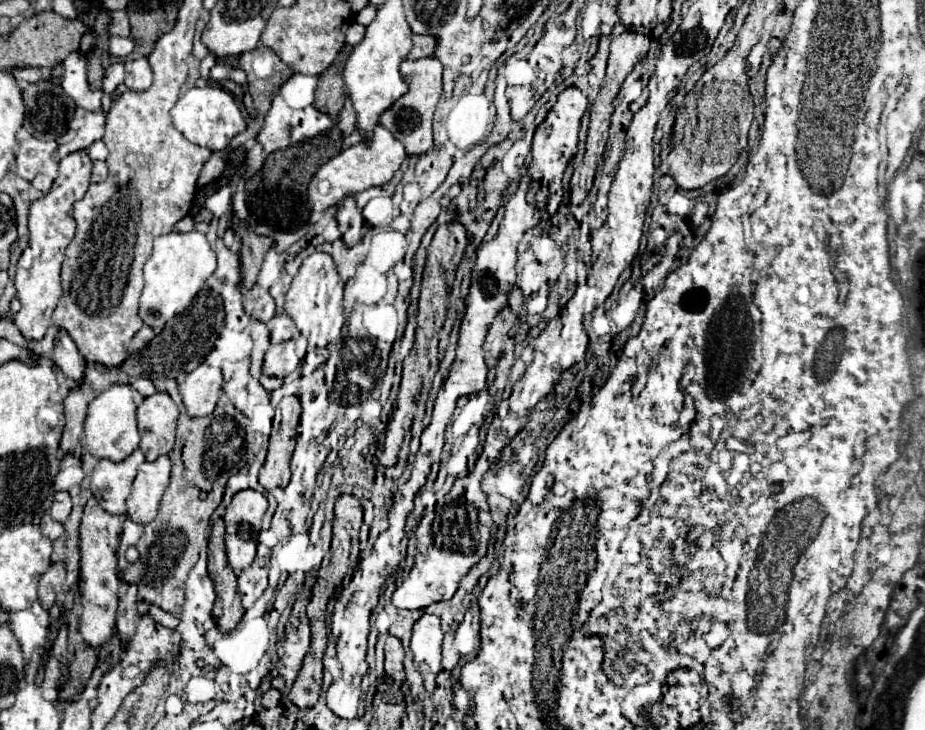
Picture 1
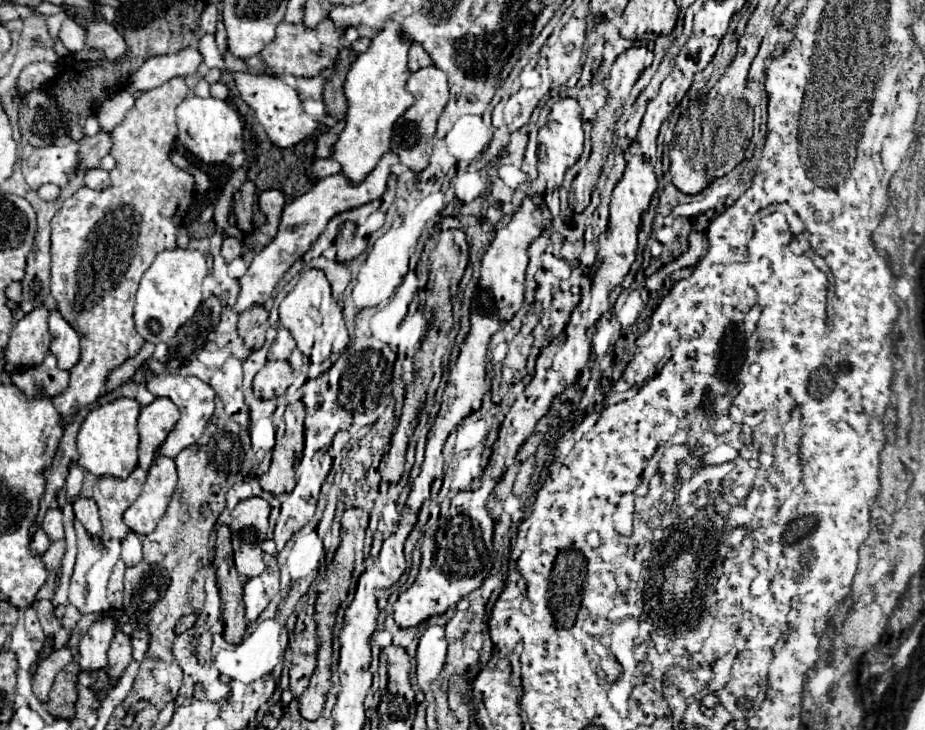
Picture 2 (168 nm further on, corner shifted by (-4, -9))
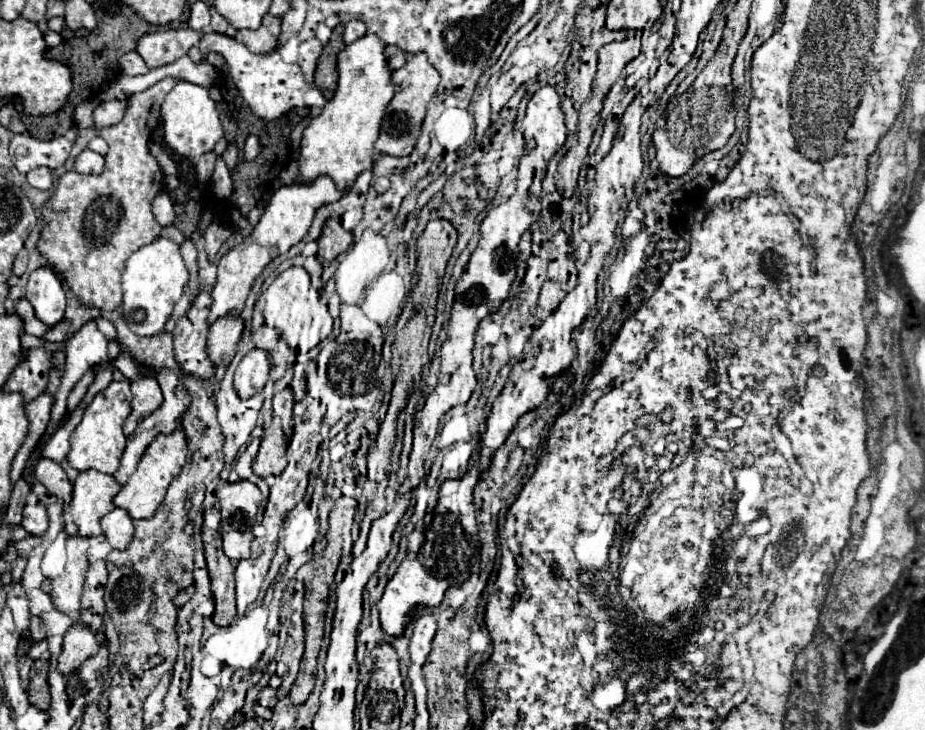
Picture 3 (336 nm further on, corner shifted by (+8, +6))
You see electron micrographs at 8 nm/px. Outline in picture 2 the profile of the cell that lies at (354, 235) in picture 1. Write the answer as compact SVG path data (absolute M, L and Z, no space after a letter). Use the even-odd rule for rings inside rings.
M345 222L337 234L335 246L337 246L337 260L351 262L367 248L367 242L357 234L357 226L353 222Z

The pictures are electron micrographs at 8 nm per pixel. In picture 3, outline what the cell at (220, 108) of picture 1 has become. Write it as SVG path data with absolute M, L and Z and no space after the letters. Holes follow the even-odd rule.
M179 81L161 105L161 119L163 119L165 143L177 155L187 157L187 159L193 159L207 151L213 151L215 143L223 137L223 127L219 121L217 105L209 97L207 89L201 85L191 85L187 81Z

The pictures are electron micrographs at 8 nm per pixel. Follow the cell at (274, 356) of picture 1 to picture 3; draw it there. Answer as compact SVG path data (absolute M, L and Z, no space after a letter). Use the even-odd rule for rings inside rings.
M261 349L249 351L239 367L235 369L233 387L241 399L253 397L257 391L261 391L269 379L271 365L267 361L267 355Z

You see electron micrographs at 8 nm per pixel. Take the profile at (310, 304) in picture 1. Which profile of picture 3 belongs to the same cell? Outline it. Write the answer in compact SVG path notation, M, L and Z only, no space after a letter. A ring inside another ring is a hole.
M291 267L283 271L263 293L263 299L265 299L265 309L263 309L265 325L279 329L281 339L291 349L295 349L297 353L309 353L313 347L319 345L321 341L319 331L323 321L329 317L329 313L327 313L327 305L321 303L319 293L311 289L309 275L303 267Z

